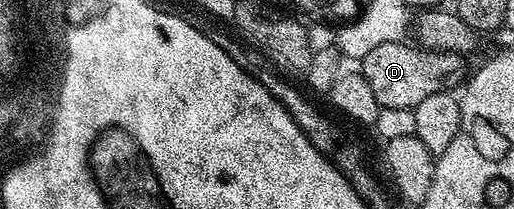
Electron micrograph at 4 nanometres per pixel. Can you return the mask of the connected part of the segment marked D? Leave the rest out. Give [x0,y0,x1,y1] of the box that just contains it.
[360,40,467,109]

